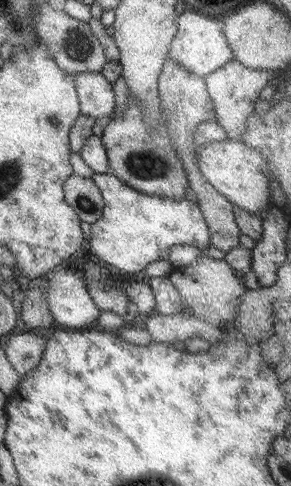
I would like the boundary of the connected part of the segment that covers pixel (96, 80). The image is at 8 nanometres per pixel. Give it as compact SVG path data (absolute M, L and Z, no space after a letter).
M101 72L74 74L81 114L90 118L111 116L115 110L113 85Z

